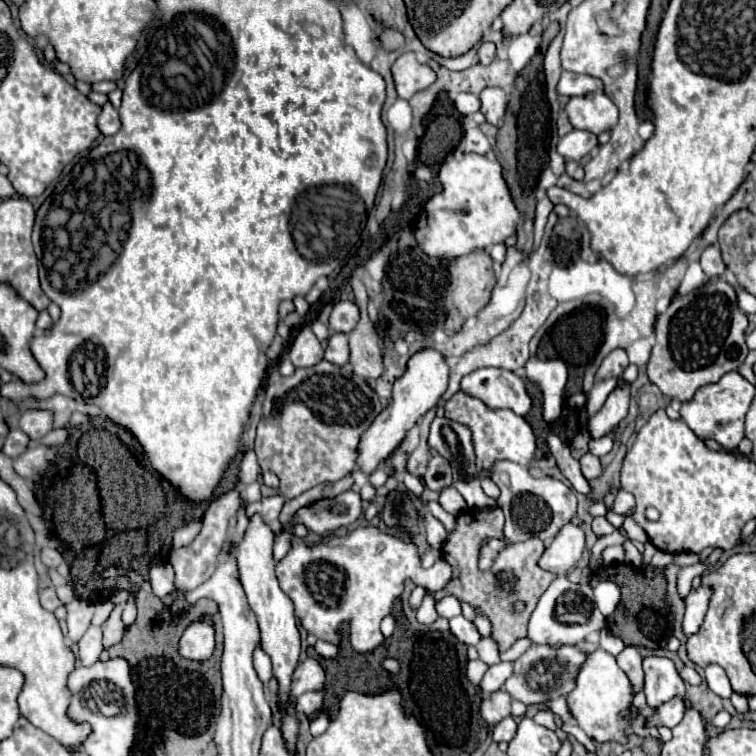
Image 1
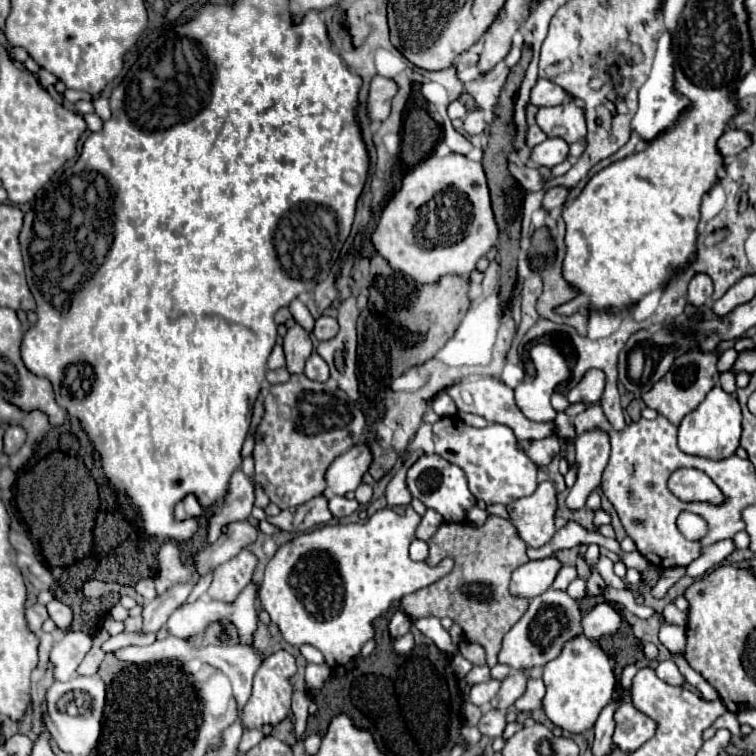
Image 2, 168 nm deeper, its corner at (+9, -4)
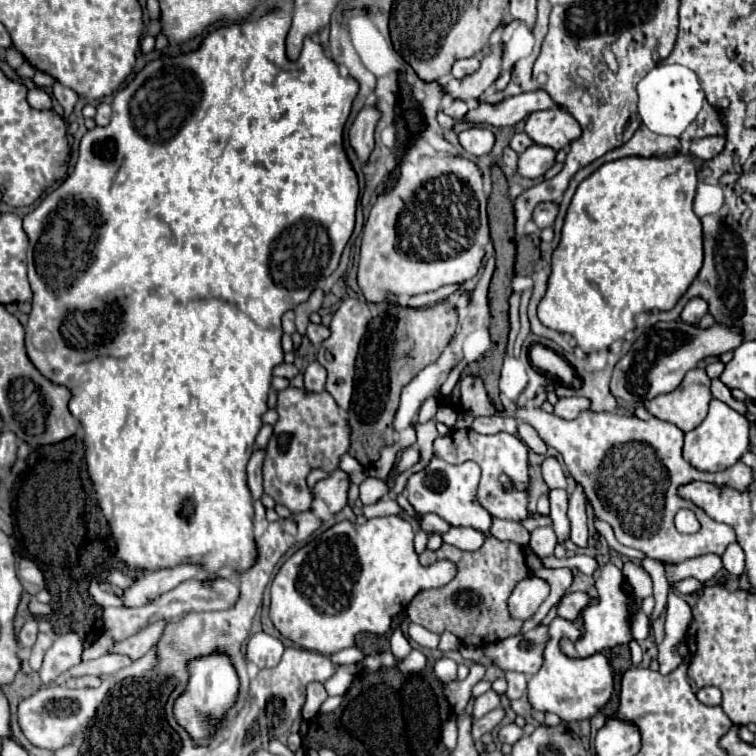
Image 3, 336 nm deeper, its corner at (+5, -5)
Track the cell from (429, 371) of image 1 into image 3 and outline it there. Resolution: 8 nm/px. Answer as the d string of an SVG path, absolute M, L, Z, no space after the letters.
M336 469L328 479L318 481L310 491L314 499L322 499L328 505L330 513L338 513L346 505L346 493L348 493L348 475L340 469Z

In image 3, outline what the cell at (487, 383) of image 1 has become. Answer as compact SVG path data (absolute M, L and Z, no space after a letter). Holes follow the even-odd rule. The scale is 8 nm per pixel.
M472 375L460 381L460 399L464 411L472 413L474 417L512 415L518 421L530 423L546 445L562 453L568 473L584 489L584 495L594 509L594 517L606 521L614 529L614 535L622 545L634 547L642 551L646 557L656 559L660 563L682 563L686 559L706 553L722 555L726 547L736 541L734 527L710 519L704 509L690 503L688 499L682 499L678 495L678 487L692 481L704 481L718 487L746 491L748 485L754 481L754 471L750 471L750 467L746 467L742 461L714 475L694 469L682 457L684 433L672 423L660 421L656 417L640 421L632 415L592 413L592 411L582 411L576 419L566 421L566 419L558 419L556 415L544 413L538 407L518 407L516 413L498 413L486 395L482 379ZM608 451L616 453L610 455L610 471L602 467ZM612 457L616 457L616 463L612 463ZM614 467L616 471L612 471ZM678 509L692 509L696 513L700 521L698 533L682 535L676 531L674 515Z

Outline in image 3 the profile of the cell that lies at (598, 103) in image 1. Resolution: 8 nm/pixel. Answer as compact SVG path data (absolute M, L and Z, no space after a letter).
M552 107L530 113L524 125L524 133L532 139L532 143L558 151L570 141L578 139L580 127L568 111L562 111L562 107Z

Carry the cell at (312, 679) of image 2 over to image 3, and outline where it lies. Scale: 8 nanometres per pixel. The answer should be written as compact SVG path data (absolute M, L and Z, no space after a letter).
M310 683L308 687L308 695L306 695L306 703L302 707L302 717L304 719L312 719L314 715L318 715L320 711L320 705L326 701L326 691L324 691L324 685L320 683Z

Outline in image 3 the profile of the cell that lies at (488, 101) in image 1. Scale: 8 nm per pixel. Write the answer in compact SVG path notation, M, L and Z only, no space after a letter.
M484 127L464 129L458 135L458 139L460 139L460 145L472 155L486 155L486 153L490 153L490 149L494 145L494 133Z

